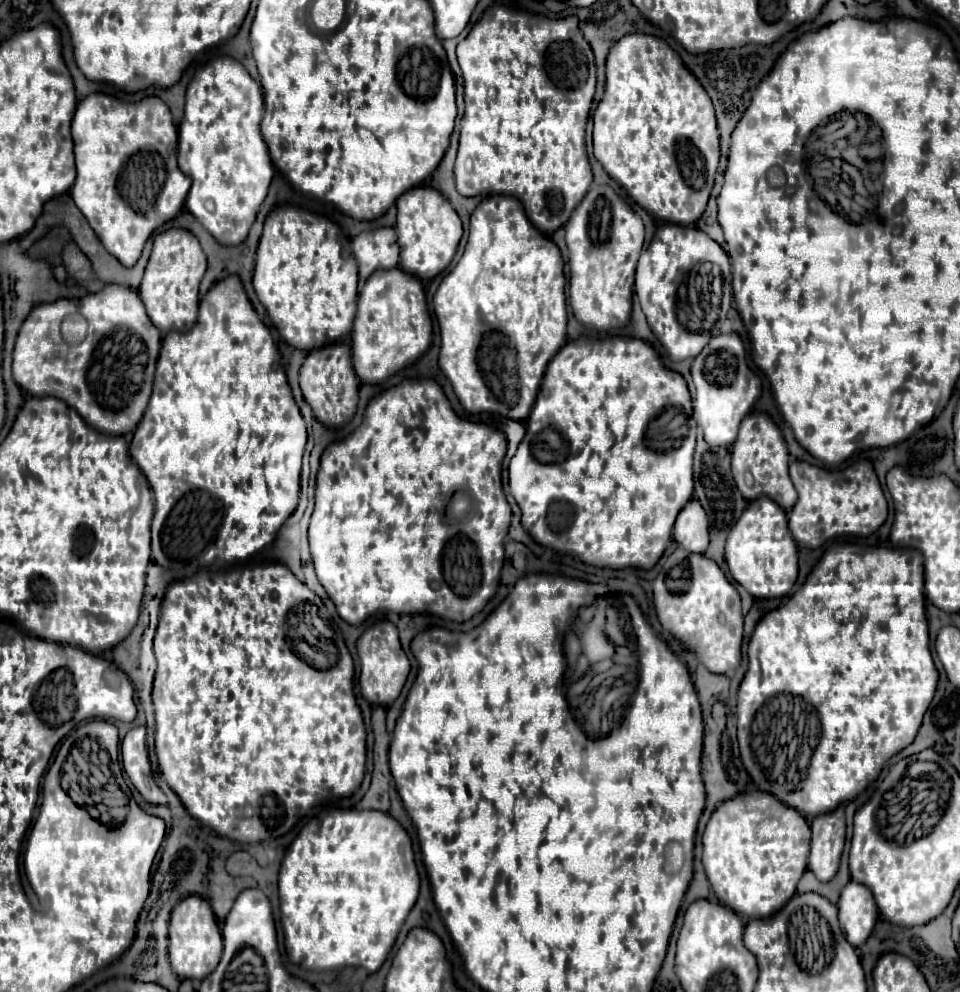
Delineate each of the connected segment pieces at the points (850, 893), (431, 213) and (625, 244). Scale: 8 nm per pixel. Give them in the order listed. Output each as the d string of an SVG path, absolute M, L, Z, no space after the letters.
M850 881L840 895L838 915L840 927L844 929L848 943L850 945L866 943L878 919L878 907L872 891L860 883Z
M414 187L400 195L398 203L398 217L396 217L396 231L398 231L398 245L400 245L400 269L416 275L418 279L434 279L442 273L460 243L462 237L462 221L458 213L452 209L448 199L444 199L432 187Z
M592 185L566 223L566 245L570 305L576 319L586 327L602 331L624 327L632 313L634 269L644 245L642 219L614 193L612 187Z

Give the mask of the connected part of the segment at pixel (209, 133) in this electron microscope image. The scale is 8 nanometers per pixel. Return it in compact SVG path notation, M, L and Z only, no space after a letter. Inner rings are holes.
M232 57L208 63L186 91L184 121L178 129L178 167L192 179L188 211L220 245L240 245L266 199L274 167L260 135L264 97L258 81Z

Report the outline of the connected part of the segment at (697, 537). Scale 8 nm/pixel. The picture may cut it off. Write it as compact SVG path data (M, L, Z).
M692 499L680 511L674 525L674 541L690 553L704 553L708 547L708 519L702 505Z

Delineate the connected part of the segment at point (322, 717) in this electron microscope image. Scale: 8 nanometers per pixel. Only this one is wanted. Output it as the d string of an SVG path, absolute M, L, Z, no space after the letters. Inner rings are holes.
M269 563L252 568L230 569L230 571L200 571L190 578L168 583L164 597L162 597L162 619L158 623L158 631L154 637L154 653L158 659L156 679L154 679L154 715L156 715L156 757L160 765L160 773L164 775L170 789L180 797L188 813L198 819L202 825L208 825L218 835L228 837L240 843L256 843L270 837L286 835L296 819L300 803L320 799L333 793L336 797L350 797L364 779L366 769L366 727L362 721L360 707L356 705L353 691L354 663L345 645L343 636L335 634L334 642L338 647L338 662L332 669L317 670L310 667L302 659L298 659L284 635L284 621L286 613L302 603L311 603L323 607L318 595L314 595L302 581L298 581L286 565ZM226 599L234 599L234 607L226 607Z

